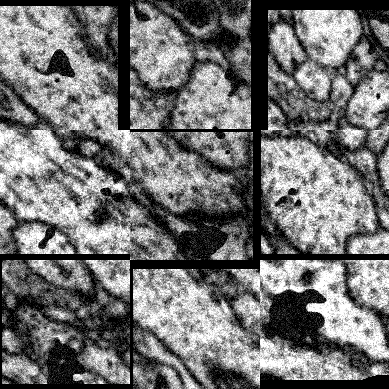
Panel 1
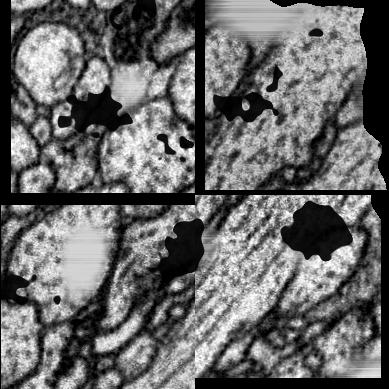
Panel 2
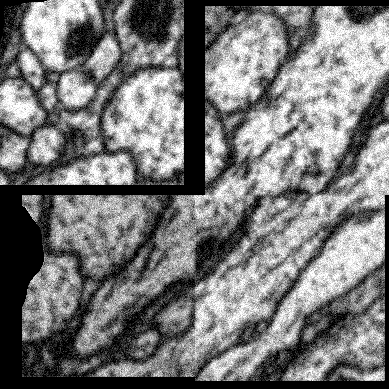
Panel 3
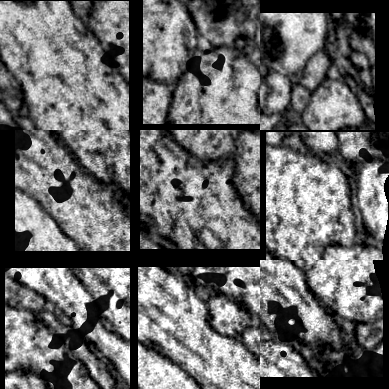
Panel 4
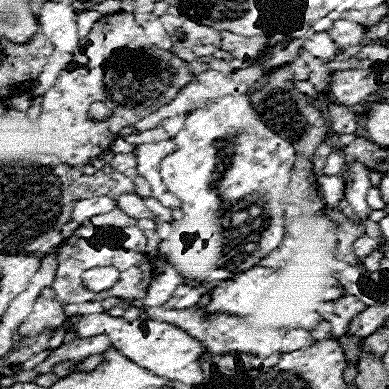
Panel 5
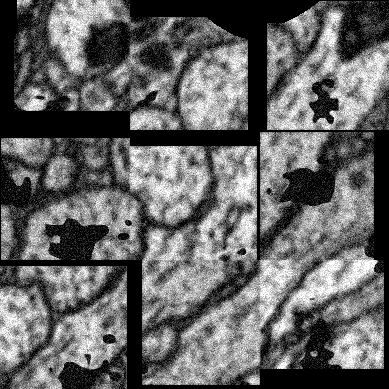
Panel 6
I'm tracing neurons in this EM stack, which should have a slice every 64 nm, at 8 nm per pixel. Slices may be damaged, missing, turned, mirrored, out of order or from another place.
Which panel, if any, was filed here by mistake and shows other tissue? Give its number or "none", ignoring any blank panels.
5

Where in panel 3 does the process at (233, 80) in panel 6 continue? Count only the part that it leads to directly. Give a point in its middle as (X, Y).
(236, 68)

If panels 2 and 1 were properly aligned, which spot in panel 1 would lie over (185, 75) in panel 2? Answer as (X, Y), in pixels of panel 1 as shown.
(176, 42)

